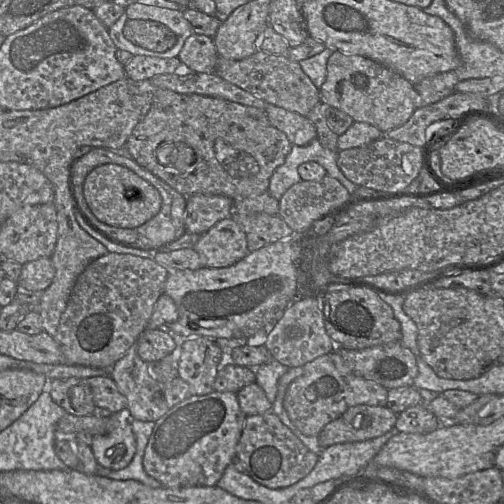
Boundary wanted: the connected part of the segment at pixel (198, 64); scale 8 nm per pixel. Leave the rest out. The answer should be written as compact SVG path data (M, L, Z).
M193 33L186 39L178 58L186 71L215 72L217 51L213 37Z

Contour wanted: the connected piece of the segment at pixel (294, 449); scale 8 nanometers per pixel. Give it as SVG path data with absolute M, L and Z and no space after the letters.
M272 411L246 416L241 437L236 447L235 459L242 471L257 483L280 489L305 478L315 467L318 455L310 451Z

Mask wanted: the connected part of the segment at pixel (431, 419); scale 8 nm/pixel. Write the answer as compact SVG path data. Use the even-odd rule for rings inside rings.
M428 405L412 406L398 414L395 428L398 432L428 434L440 426L438 418L429 410Z

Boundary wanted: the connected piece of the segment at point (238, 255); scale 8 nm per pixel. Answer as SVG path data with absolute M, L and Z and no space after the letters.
M232 217L217 222L201 235L193 248L204 258L204 266L209 268L225 268L234 265L250 253L245 231Z

